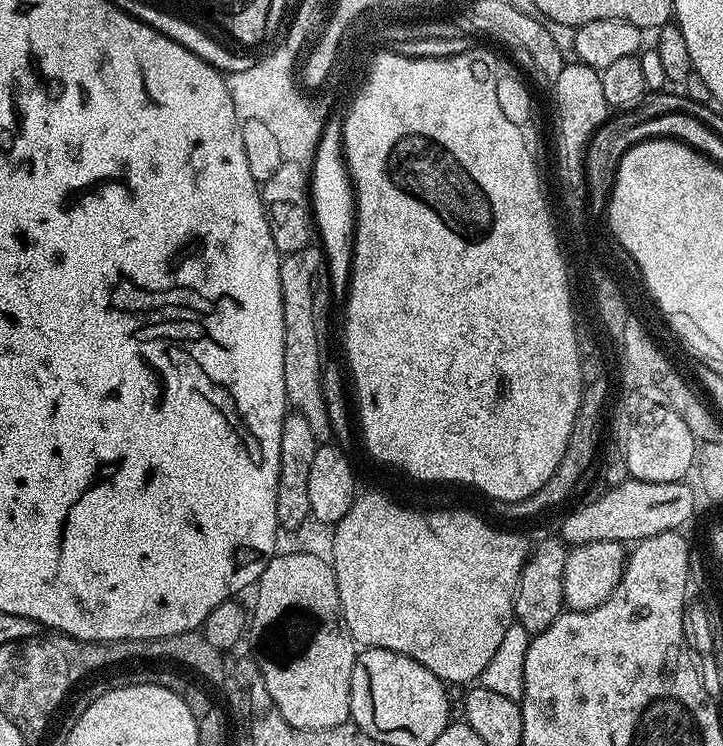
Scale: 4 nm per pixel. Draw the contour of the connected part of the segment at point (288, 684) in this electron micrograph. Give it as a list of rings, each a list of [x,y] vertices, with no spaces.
[[[293,550],[290,554],[277,554],[273,556],[272,561],[262,570],[258,583],[255,585],[256,605],[250,608],[250,640],[256,647],[254,659],[261,670],[262,678],[265,679],[266,689],[270,692],[270,697],[277,703],[278,710],[282,718],[286,718],[291,726],[295,728],[309,728],[310,730],[322,730],[323,728],[333,728],[339,724],[347,724],[350,720],[350,682],[352,681],[352,671],[354,662],[358,655],[358,645],[348,629],[344,627],[344,621],[340,615],[340,595],[336,585],[336,575],[332,569],[331,563],[320,556],[315,556],[312,552],[300,552]]]

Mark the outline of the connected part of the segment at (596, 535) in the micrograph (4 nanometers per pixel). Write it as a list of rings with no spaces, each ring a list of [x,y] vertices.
[[[629,478],[620,485],[604,490],[597,500],[581,506],[564,520],[559,535],[565,545],[589,544],[599,540],[635,542],[654,534],[675,532],[692,516],[696,508],[696,496],[684,480],[648,482]]]

